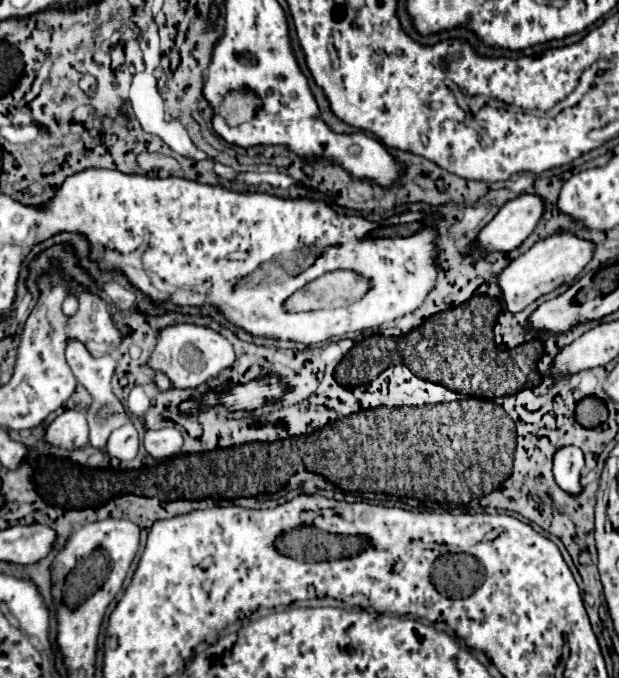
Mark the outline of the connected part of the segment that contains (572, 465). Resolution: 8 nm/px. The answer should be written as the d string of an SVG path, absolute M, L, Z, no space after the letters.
M564 447L554 455L554 479L558 487L570 495L580 495L582 491L582 471L584 455L578 447Z

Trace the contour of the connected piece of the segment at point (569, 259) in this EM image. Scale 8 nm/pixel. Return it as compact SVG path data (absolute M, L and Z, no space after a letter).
M556 233L556 235L550 235L548 239L538 241L530 251L510 261L508 267L504 267L504 271L500 271L498 275L498 287L502 291L506 311L518 313L526 309L526 305L534 303L538 297L558 289L560 285L572 283L574 277L592 259L592 251L594 251L594 245L590 241L578 239L570 233Z

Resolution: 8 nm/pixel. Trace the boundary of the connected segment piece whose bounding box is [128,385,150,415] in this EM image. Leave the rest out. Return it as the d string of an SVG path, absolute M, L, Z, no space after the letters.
M136 385L136 387L132 389L132 393L130 393L130 401L128 401L130 411L136 413L136 415L142 415L142 413L148 409L148 405L150 405L148 397L146 397L146 399L140 397L140 385Z

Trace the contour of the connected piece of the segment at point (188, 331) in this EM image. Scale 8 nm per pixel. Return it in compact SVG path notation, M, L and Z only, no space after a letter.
M176 325L162 331L156 349L148 361L154 371L166 371L174 389L198 389L218 379L224 369L234 365L234 349L220 333L198 325Z

